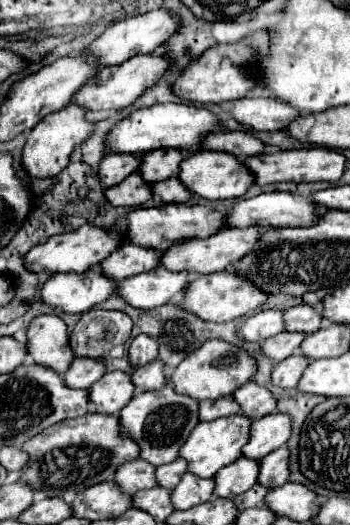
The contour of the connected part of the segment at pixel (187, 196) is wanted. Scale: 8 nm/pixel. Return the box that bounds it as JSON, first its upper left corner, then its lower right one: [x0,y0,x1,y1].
[152,177,194,203]

